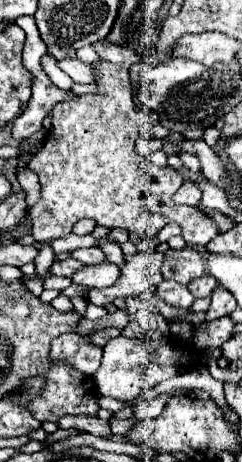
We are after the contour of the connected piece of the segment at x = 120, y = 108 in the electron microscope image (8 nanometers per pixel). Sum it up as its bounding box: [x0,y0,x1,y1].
[30,60,218,246]

